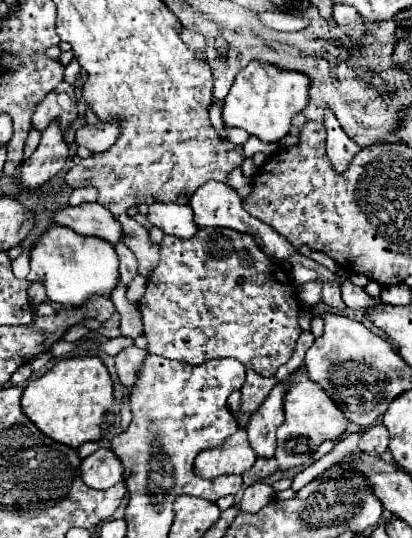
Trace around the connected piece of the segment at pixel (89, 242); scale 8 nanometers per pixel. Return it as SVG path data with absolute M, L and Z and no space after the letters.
M54 226L50 228L46 234L42 234L42 238L34 244L32 254L30 254L30 274L28 280L30 282L42 282L46 286L46 296L48 300L62 304L64 308L80 308L84 306L92 296L110 296L112 290L118 284L118 254L114 250L114 246L102 238L96 236L80 236L74 234L72 228L66 226Z

